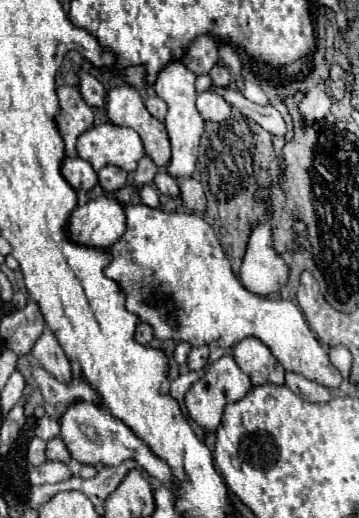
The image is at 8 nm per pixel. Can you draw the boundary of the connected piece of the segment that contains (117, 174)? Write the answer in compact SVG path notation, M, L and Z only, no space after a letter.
M105 165L99 171L99 185L107 191L107 193L115 193L117 189L121 189L127 181L127 171L115 167L115 165Z

